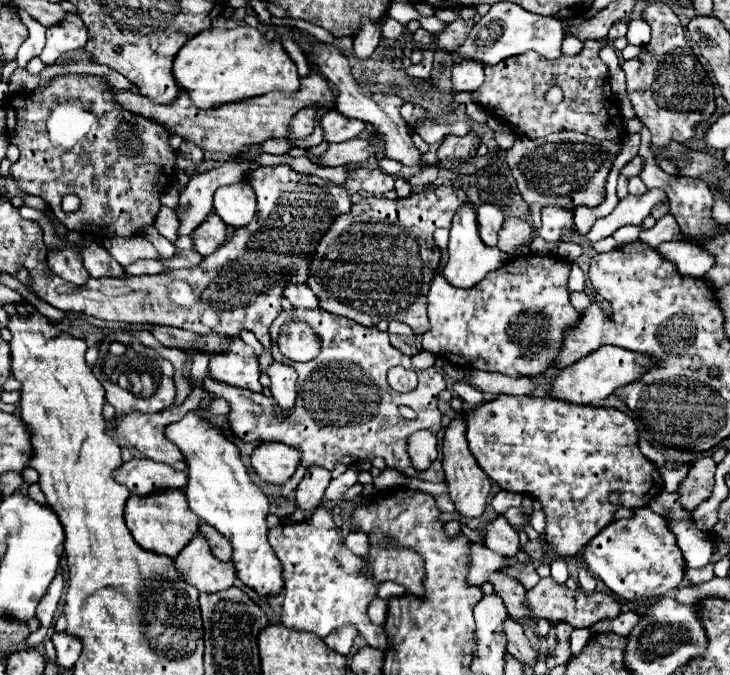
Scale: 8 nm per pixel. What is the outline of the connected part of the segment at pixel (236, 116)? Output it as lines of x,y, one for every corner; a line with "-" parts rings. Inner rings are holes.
316,68
312,70
312,74
308,78
302,78
302,86
296,94
270,92
270,94
246,98
240,102
220,104
220,106
214,106
208,110
196,108
192,98
186,96
184,90
176,96
174,104
156,104
156,102
148,100
144,94
140,94
138,90
112,90
112,94
114,94
114,100
118,100
118,104
122,104
122,108
166,126
170,132
182,136
184,140
198,144
202,150
228,152
230,156
240,154
250,144
262,144
268,138
286,138
290,118
300,108
306,108
306,106
334,108
334,100
336,100
334,90
330,88
328,80
320,72
316,72

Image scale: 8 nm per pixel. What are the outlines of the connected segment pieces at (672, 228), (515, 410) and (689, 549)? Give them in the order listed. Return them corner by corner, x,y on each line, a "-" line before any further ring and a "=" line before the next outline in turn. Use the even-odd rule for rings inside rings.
668,214
668,216
664,216
662,220
658,220
654,228
644,230
644,232
640,234
640,240
646,242
648,246
656,248
656,246
658,246
660,242
664,242
664,240
682,240
682,234
680,234
680,230
678,230
675,218
672,214
=
498,396
496,400
492,402
486,402
474,410
468,412
468,444
470,444
470,450
474,454
474,458
478,460
478,464
484,468
484,472
494,480
498,482
504,490
512,490
512,492
524,492
524,494
530,494
534,496
536,500
542,502
544,506
544,512
546,512
546,544
548,544
548,550
556,556
556,558
562,558
562,560
568,560
572,556
576,556
602,528
604,528
604,522
610,524
612,522
612,516
614,514
614,506
608,502
608,494
614,492
614,490
620,490
622,492
622,506
624,508
644,508
652,502
652,498
660,492
660,478
658,478
658,472
654,468
654,464
640,452
638,448
638,434
636,434
636,424
632,418
628,418
626,414
622,414
620,410
614,410
614,408
598,408
598,406
580,406
580,404
570,404
570,402
564,402
564,400
556,400
556,398
534,398
534,396
=
668,520
670,530
674,532
678,546
682,548
688,568
702,568
712,558
712,538
706,532
698,530
694,524
672,522

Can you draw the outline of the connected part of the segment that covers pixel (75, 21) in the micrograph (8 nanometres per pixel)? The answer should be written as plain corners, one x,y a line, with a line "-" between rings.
66,12
62,22
46,28
46,46
40,54
40,60
48,66
64,52
82,50
88,40
86,26
82,24
82,18
78,14

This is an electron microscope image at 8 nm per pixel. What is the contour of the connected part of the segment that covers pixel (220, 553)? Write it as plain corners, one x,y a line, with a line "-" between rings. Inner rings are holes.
200,522
200,534
202,536
206,536
206,540
208,540
208,544
212,546
212,552
214,552
214,556
218,556
220,560
224,560
224,562
228,562
230,558
232,558
232,544
226,540
226,536
222,536
216,528
210,528
208,524
204,524
204,522

